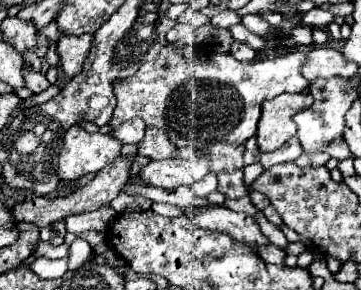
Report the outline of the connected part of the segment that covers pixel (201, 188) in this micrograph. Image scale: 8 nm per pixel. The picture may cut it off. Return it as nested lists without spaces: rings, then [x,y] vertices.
[[[208,174],[208,176],[204,176],[198,184],[190,186],[190,188],[192,188],[192,192],[194,192],[194,196],[196,196],[196,198],[206,198],[210,192],[214,192],[214,190],[216,190],[216,186],[218,186],[216,176],[214,176],[214,174]]]

